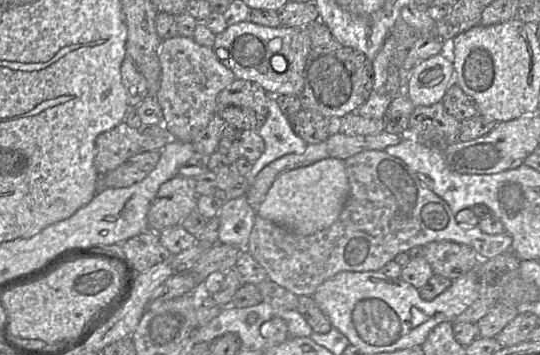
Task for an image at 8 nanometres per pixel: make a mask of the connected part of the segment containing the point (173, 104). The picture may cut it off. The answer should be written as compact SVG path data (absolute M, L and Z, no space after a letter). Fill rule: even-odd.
M181 35L162 40L159 61L161 84L156 100L163 112L163 126L171 138L192 142L216 114L217 96L235 80L235 76L216 58L212 48Z

